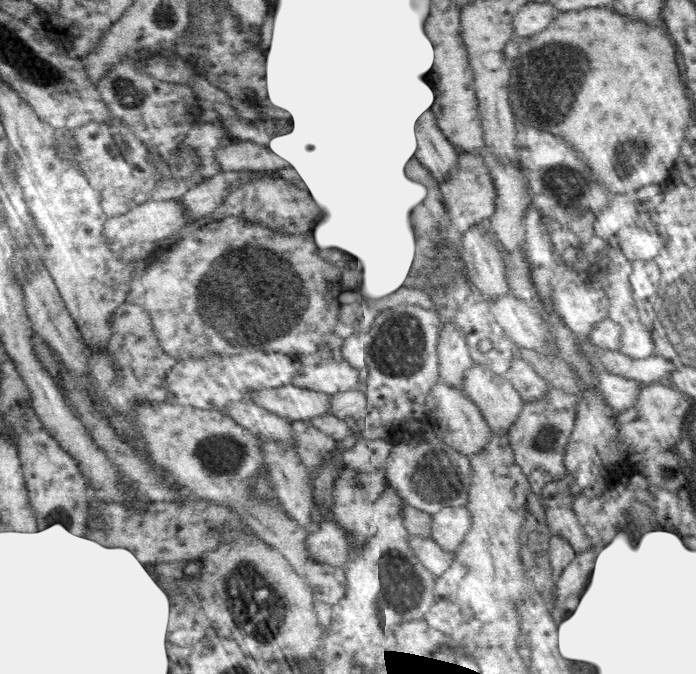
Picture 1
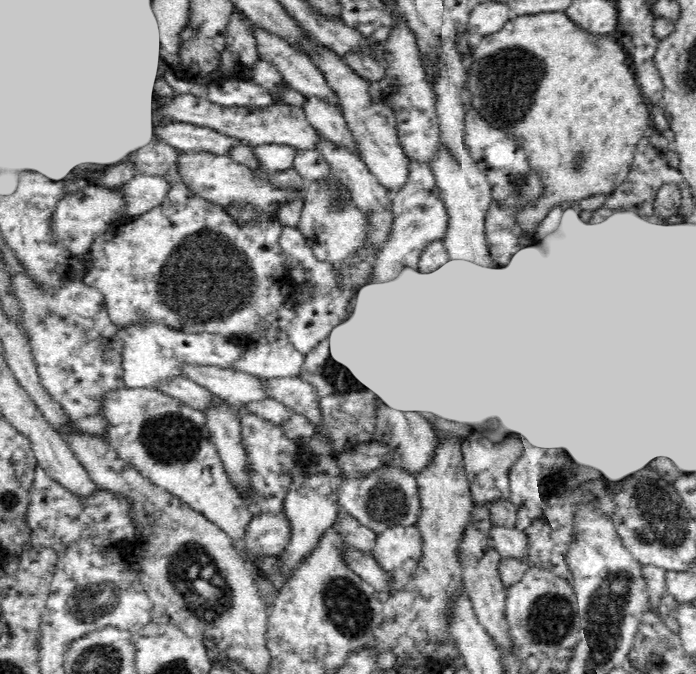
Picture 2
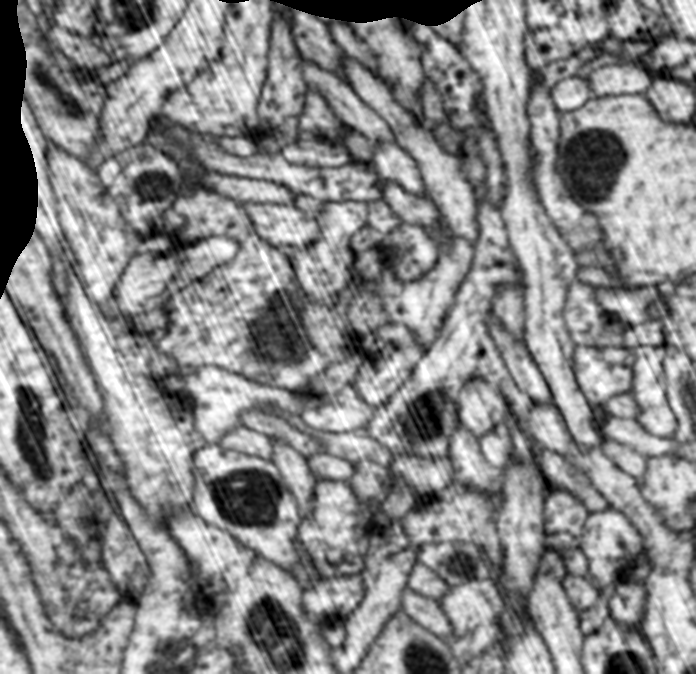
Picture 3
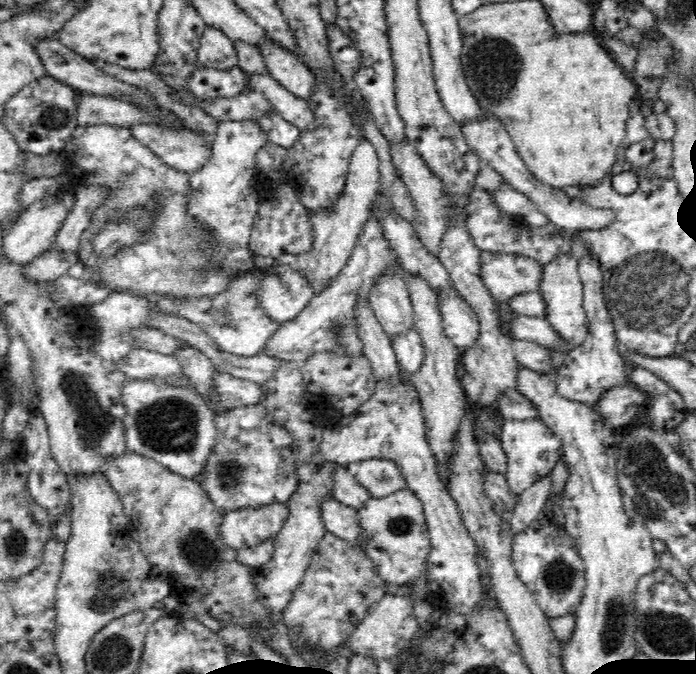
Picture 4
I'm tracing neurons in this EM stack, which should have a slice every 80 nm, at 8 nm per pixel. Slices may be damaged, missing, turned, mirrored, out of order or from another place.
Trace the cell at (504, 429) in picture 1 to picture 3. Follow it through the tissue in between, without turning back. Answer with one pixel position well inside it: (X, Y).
(497, 446)

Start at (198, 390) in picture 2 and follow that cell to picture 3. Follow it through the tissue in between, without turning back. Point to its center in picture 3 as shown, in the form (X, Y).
(255, 444)

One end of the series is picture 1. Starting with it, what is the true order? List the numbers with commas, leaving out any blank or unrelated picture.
1, 2, 3, 4

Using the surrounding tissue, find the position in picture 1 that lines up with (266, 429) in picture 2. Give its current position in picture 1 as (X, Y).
(316, 444)

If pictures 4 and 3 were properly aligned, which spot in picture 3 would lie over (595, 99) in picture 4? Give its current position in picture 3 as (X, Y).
(694, 200)

